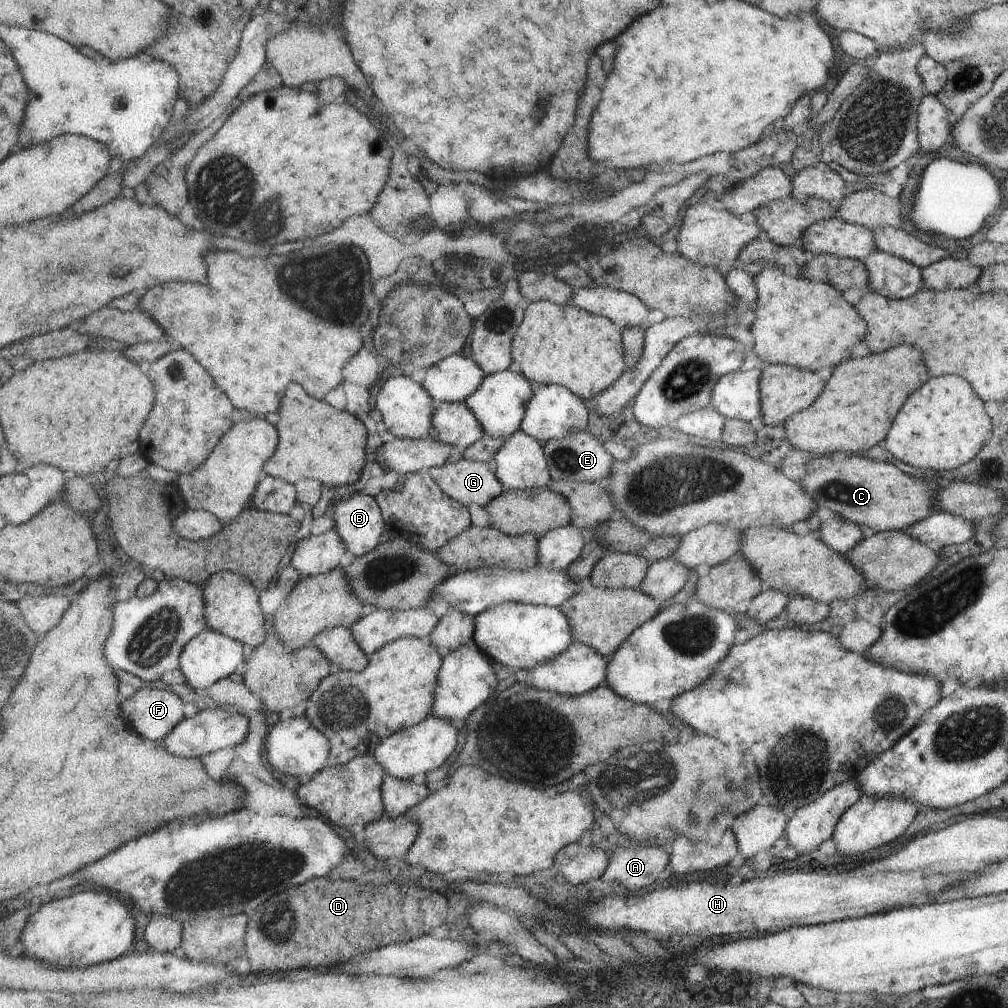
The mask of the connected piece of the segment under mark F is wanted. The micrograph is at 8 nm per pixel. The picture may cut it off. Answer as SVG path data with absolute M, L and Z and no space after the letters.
M144 687L121 703L121 711L137 733L156 742L184 719L183 703L169 688Z

